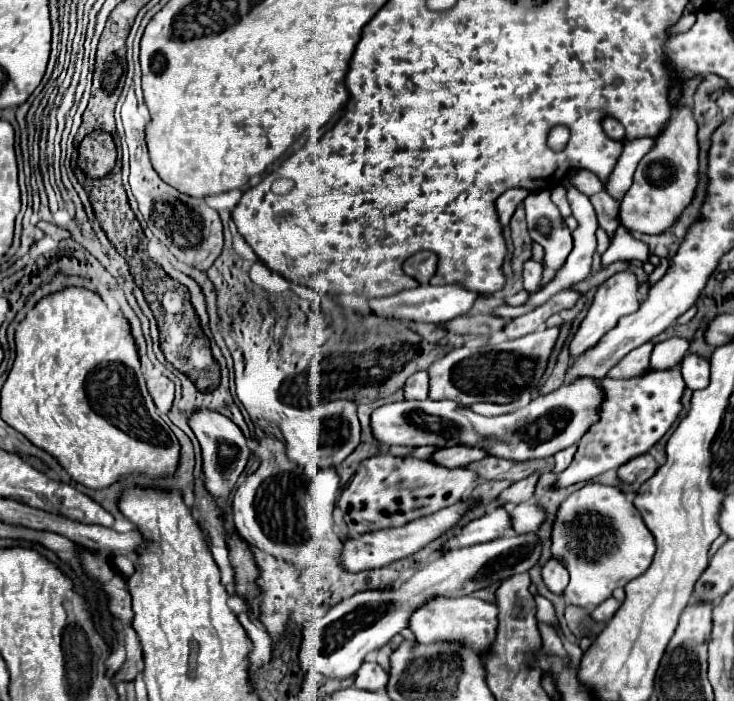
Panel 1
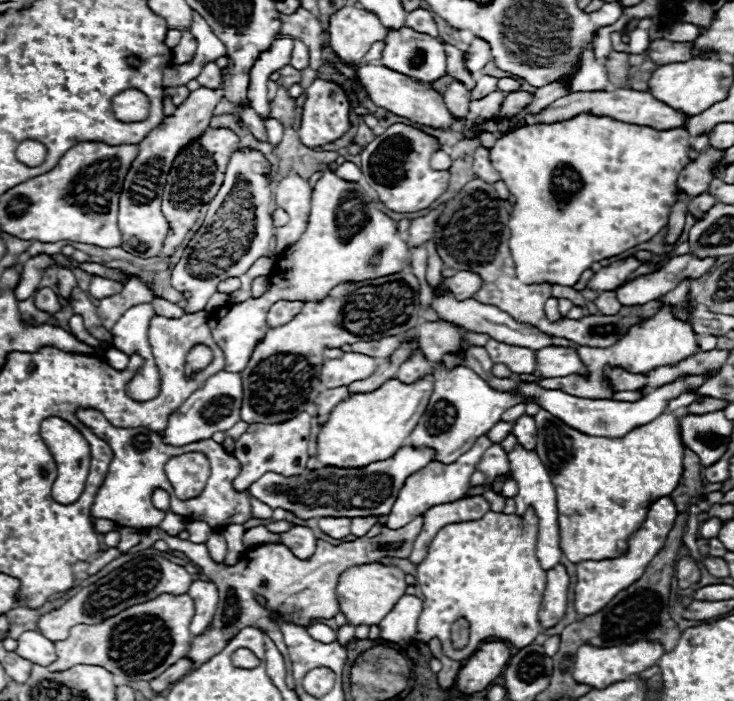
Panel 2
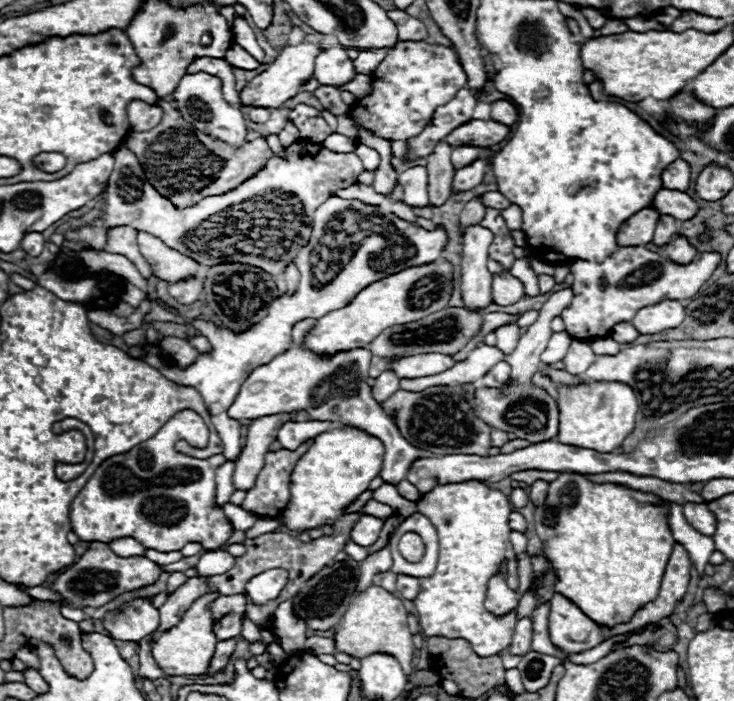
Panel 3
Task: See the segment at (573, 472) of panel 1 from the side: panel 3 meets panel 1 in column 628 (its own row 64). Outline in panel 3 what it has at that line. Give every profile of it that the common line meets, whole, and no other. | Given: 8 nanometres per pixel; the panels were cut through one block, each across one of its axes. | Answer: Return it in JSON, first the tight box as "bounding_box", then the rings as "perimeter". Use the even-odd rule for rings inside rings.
{"bounding_box":[350,40,466,140],"perimeter":[[[400,40],[372,72],[372,92],[350,106],[350,118],[378,138],[408,140],[418,136],[432,120],[434,110],[450,102],[466,82],[466,72],[452,48],[424,40]]]}

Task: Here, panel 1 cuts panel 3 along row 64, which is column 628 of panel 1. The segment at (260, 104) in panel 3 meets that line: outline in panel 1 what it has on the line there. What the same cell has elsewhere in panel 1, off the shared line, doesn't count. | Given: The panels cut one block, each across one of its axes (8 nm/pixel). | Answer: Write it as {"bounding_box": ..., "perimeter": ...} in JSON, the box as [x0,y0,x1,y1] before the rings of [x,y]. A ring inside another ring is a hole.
{"bounding_box":[570,270,638,356],"perimeter":[[[622,270],[622,272],[616,272],[614,276],[610,276],[598,290],[596,290],[596,296],[594,296],[594,302],[588,310],[588,316],[582,320],[574,340],[572,340],[572,346],[570,346],[570,356],[578,356],[582,354],[584,350],[592,348],[608,330],[612,330],[618,320],[626,314],[632,314],[638,310],[638,296],[636,296],[636,286],[638,286],[638,278],[634,272],[630,270]]]}

